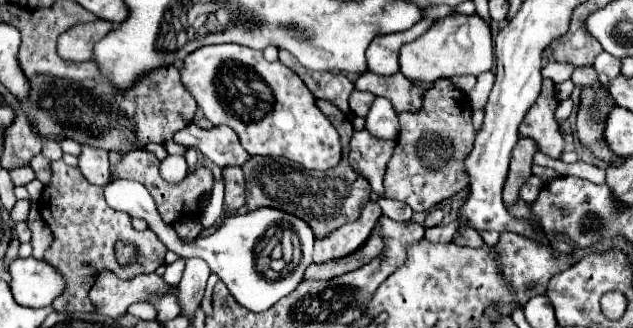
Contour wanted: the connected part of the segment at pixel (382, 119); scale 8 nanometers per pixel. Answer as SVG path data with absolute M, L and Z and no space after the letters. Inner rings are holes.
M376 97L376 101L372 103L368 115L366 115L366 123L364 123L366 131L372 133L372 137L380 137L386 141L394 141L398 137L398 113L396 109L392 109L392 101L384 99L384 97Z

